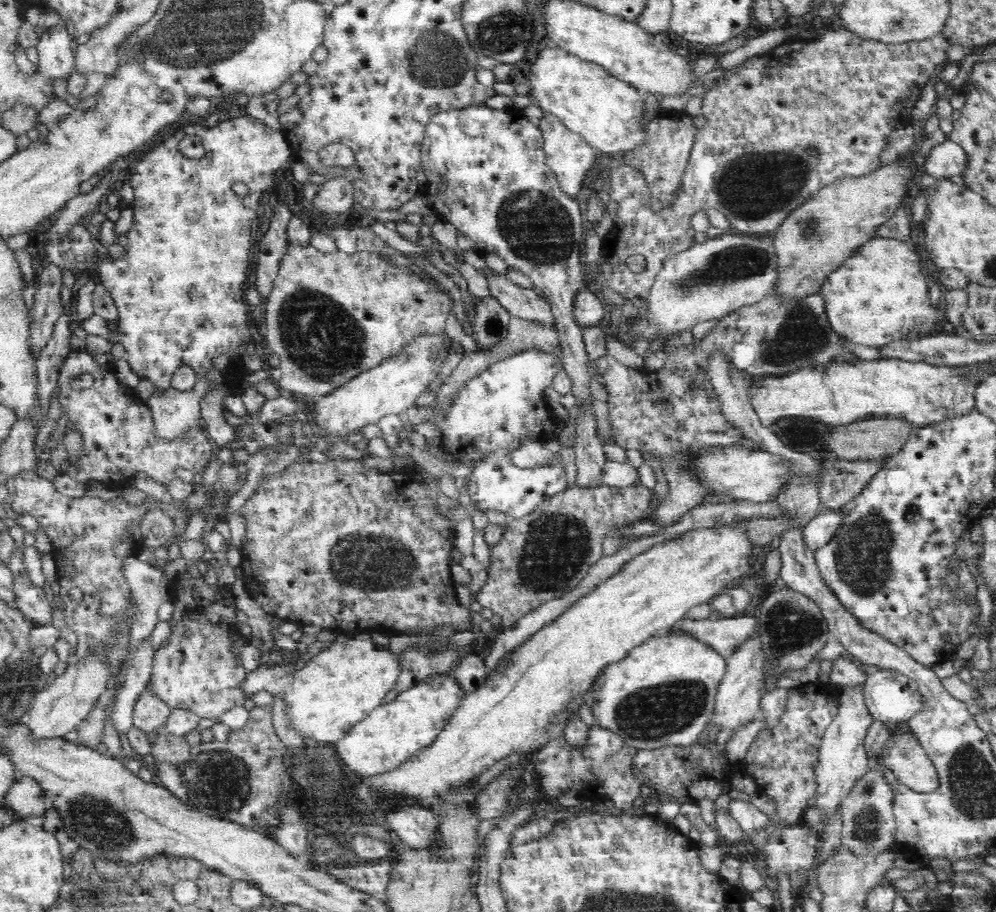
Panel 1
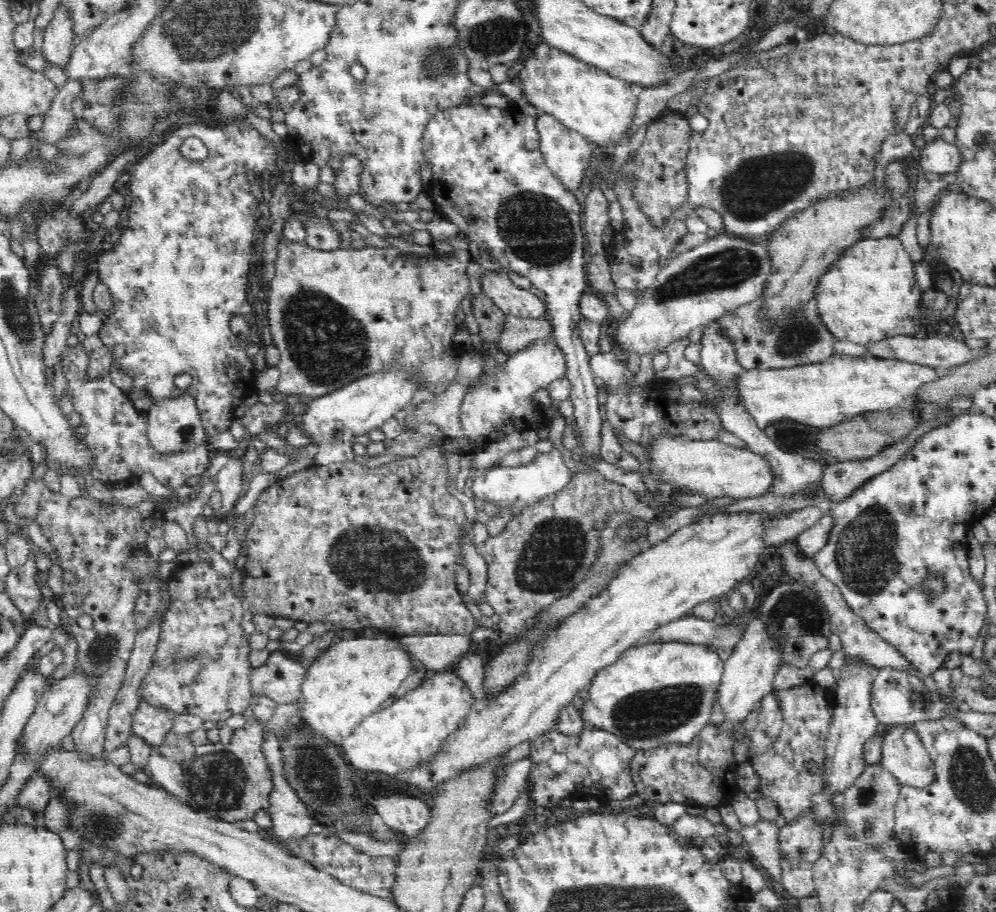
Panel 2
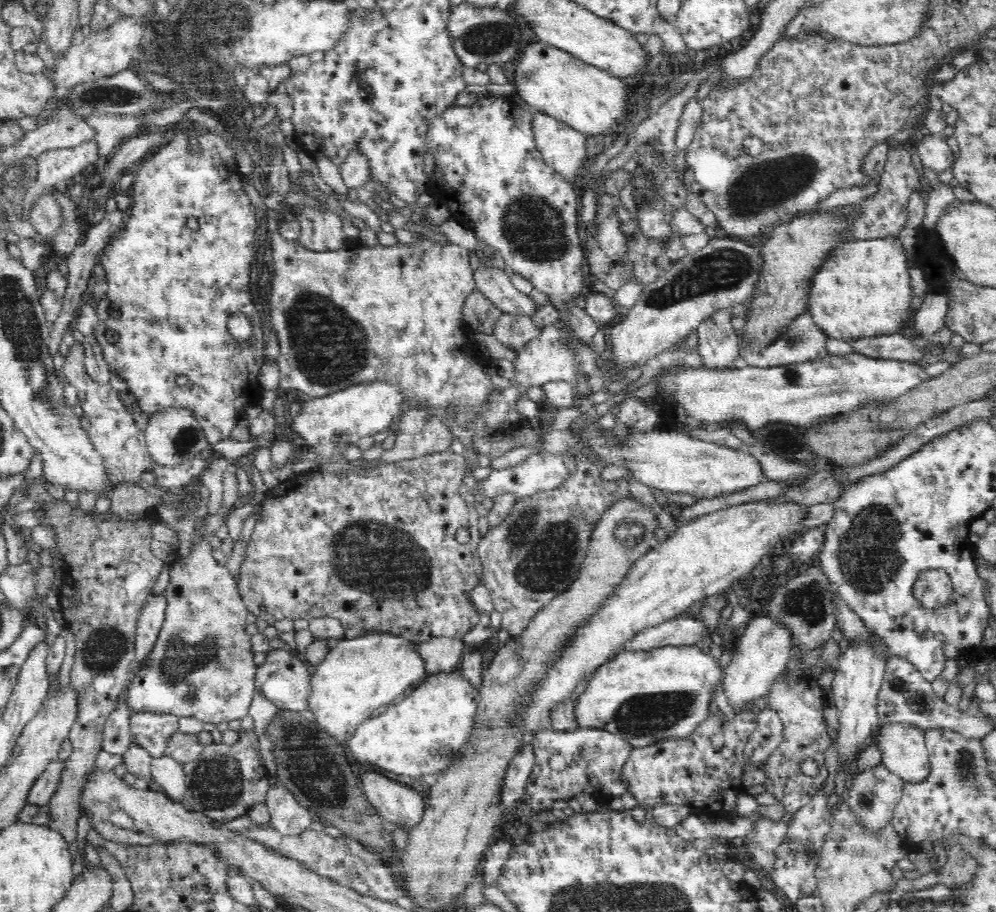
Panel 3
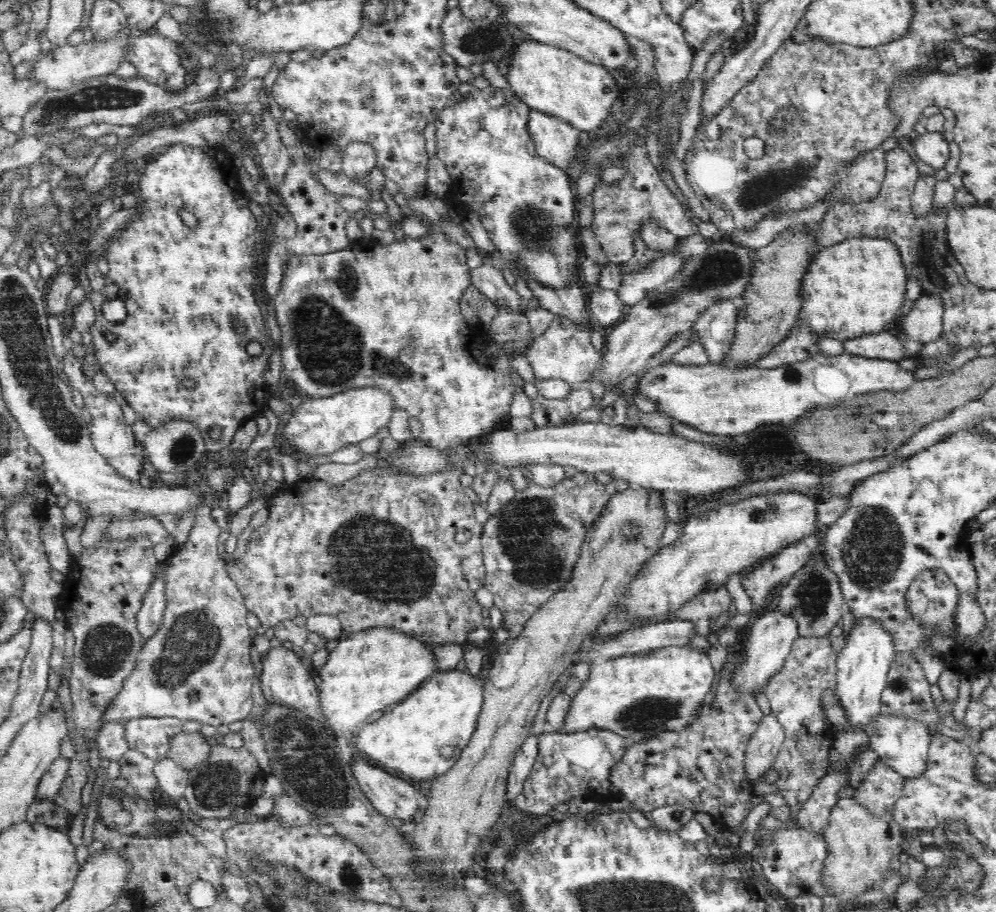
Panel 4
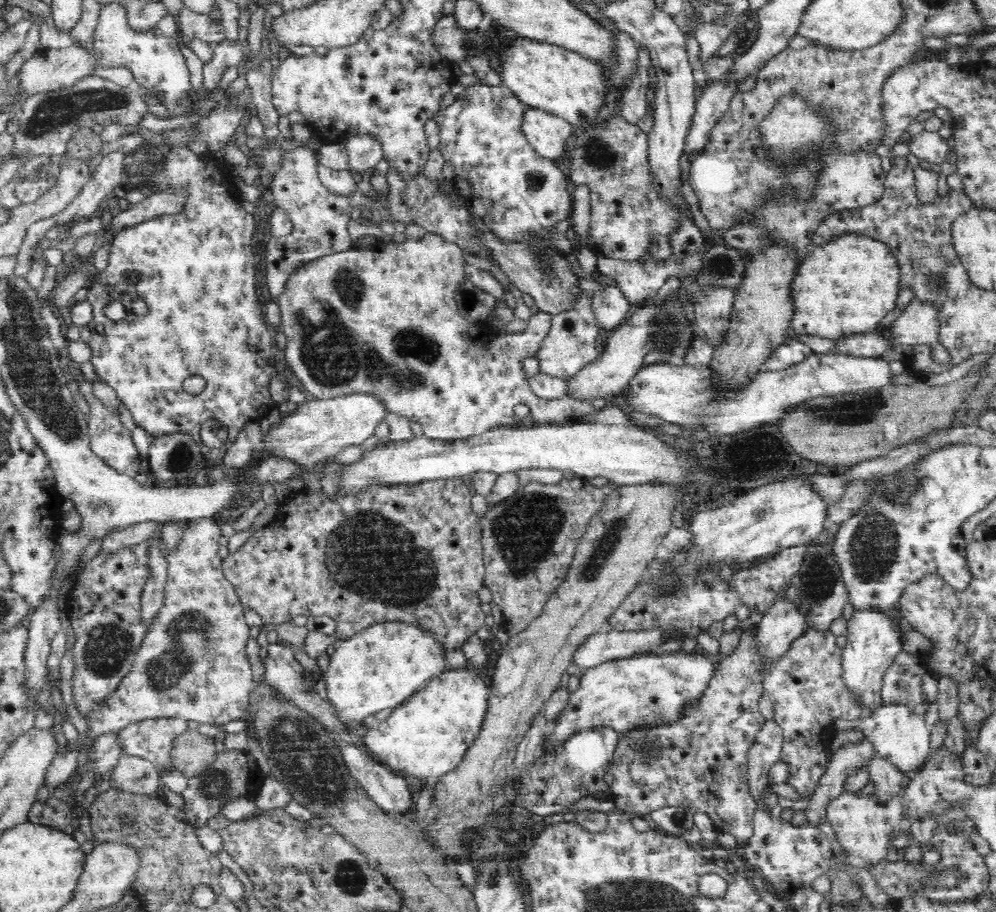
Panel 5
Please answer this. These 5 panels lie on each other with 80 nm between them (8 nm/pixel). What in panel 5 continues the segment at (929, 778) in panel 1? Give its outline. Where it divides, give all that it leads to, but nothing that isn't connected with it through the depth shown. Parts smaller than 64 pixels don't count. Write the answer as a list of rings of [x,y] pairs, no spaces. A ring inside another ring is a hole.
[[[901,704],[898,706],[882,705],[869,717],[856,719],[856,726],[854,726],[854,721],[848,722],[848,728],[862,730],[866,734],[864,737],[873,744],[875,754],[893,764],[900,772],[906,772],[906,774],[918,772],[928,758],[930,728],[926,727],[926,720]]]

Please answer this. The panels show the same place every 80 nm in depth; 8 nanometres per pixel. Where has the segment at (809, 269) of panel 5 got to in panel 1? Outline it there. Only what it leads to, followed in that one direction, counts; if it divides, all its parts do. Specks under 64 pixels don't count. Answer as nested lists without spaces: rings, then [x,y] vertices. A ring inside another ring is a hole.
[[[874,237],[862,244],[860,248],[840,268],[831,272],[820,288],[826,299],[826,313],[832,323],[832,328],[842,335],[848,342],[885,347],[886,344],[896,343],[898,340],[918,340],[927,337],[938,323],[939,305],[930,302],[930,282],[933,275],[926,277],[926,270],[932,264],[924,267],[921,252],[914,251],[912,245],[904,240]]]

